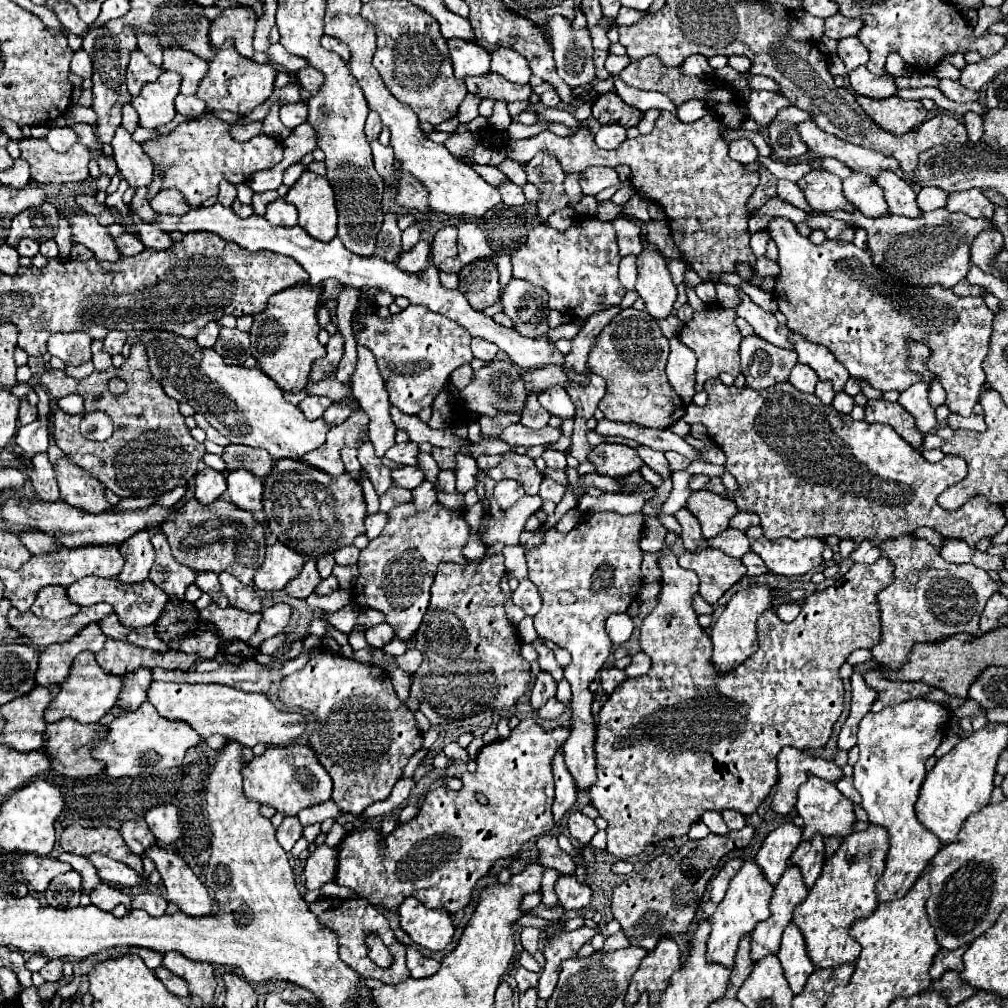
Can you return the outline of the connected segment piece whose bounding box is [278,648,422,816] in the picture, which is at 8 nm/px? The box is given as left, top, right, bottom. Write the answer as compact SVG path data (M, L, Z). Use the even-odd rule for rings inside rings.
M320 648L306 664L306 668L282 680L278 698L286 706L306 708L318 716L320 726L316 726L316 730L312 732L310 746L318 754L318 760L334 782L332 800L342 812L358 816L370 804L386 800L392 792L394 782L400 780L402 768L406 766L408 758L422 748L422 732L414 726L412 710L408 710L406 704L398 700L388 672L376 664L360 664L356 660L344 658L342 654L332 654L326 648Z

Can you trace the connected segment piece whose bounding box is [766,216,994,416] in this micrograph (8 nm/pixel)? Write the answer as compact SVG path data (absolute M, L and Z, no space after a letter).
M772 218L766 226L766 232L776 242L780 250L780 274L776 278L774 298L780 306L780 312L788 318L786 326L794 332L808 336L810 342L826 346L836 360L850 372L854 378L866 378L874 388L898 390L902 392L912 382L918 382L918 374L912 374L904 366L906 358L906 340L918 340L928 344L932 350L928 358L928 366L936 378L940 378L946 390L946 406L962 416L970 416L974 406L980 400L982 384L986 374L982 370L982 362L990 350L992 338L992 318L994 312L984 304L982 298L958 298L952 290L944 290L942 286L932 286L928 292L908 288L906 292L896 286L890 278L884 278L880 270L872 266L872 258L868 250L856 248L852 242L838 244L836 240L826 240L816 246L808 238L800 236L796 224L788 218Z

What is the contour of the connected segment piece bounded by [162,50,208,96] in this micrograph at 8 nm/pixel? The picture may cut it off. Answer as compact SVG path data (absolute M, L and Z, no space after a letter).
M168 50L164 52L164 70L174 70L182 76L180 92L184 96L196 94L204 74L208 72L208 62L202 58L196 58L194 54L188 54L184 50Z

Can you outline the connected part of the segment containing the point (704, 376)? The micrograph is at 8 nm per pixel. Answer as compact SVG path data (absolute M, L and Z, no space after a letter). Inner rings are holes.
M706 308L702 312L694 312L694 318L684 324L684 328L678 334L678 340L686 344L690 350L694 350L698 364L696 364L696 386L694 390L700 392L704 382L710 378L716 378L720 372L730 372L732 376L740 374L740 358L738 358L738 344L742 340L742 334L738 332L734 324L736 314L726 308Z

